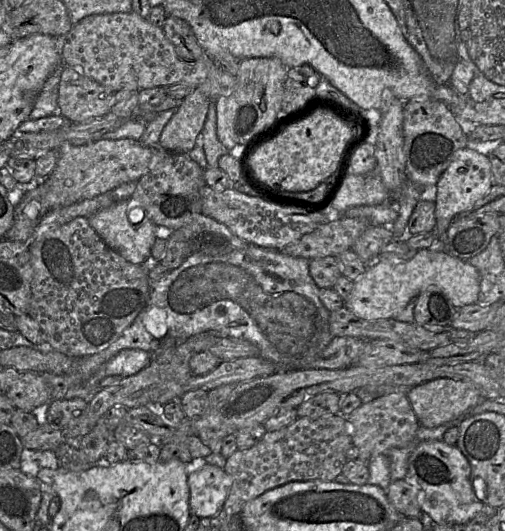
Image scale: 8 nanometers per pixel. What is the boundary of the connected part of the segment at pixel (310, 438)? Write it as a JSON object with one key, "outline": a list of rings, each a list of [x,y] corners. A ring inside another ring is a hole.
{"outline":[[[338,414],[317,419],[298,417],[280,430],[266,432],[251,448],[237,449],[226,458],[223,470],[229,476],[231,485],[222,510],[239,515],[247,502],[289,482],[332,482],[348,461],[346,451],[351,446],[350,424]]]}

